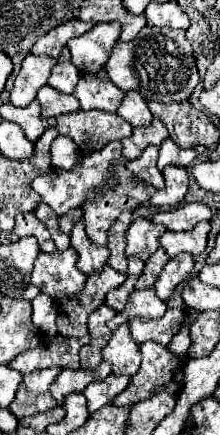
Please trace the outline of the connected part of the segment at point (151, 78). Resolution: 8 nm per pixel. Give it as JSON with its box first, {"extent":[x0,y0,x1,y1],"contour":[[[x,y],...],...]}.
{"extent":[105,26,199,102],"contour":[[[145,26],[137,38],[123,42],[119,40],[105,66],[111,82],[123,92],[137,90],[149,102],[185,102],[199,82],[195,68],[193,48],[185,38],[185,30],[175,28],[151,28]]]}

